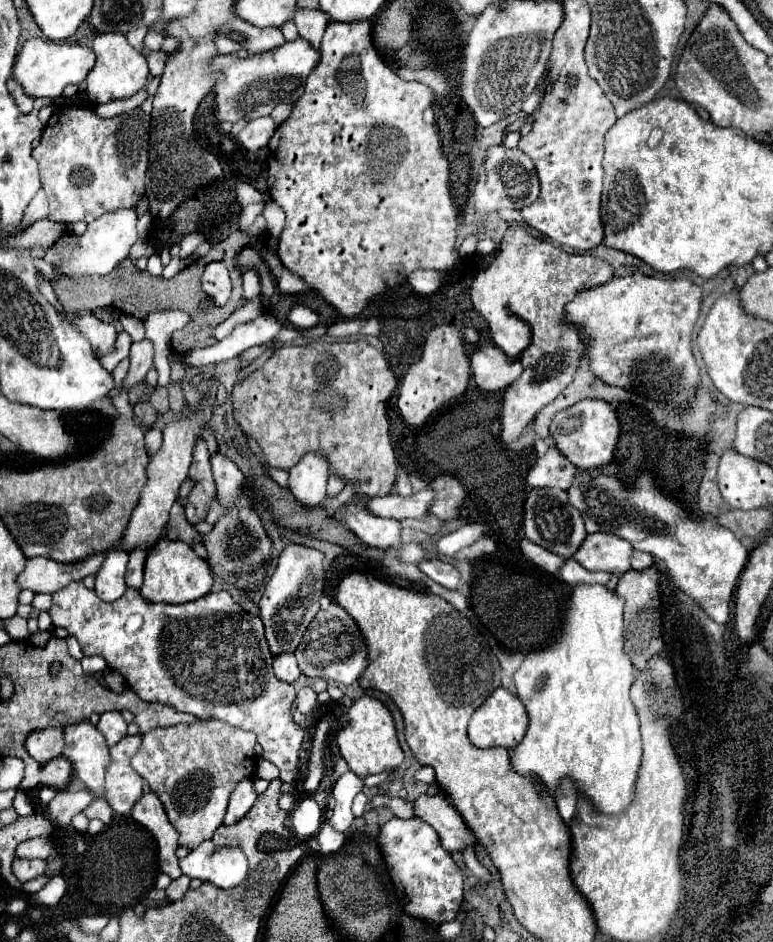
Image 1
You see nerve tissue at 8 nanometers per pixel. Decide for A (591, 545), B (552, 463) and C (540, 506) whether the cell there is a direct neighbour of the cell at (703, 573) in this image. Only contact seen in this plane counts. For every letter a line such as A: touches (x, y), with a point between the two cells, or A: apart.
A: touches (615, 536)
B: touches (573, 480)
C: touches (579, 510)

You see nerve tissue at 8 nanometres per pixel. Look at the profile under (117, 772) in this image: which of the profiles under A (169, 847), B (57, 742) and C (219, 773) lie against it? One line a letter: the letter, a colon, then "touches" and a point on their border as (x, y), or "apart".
A: touches (134, 804)
B: apart
C: touches (131, 759)

